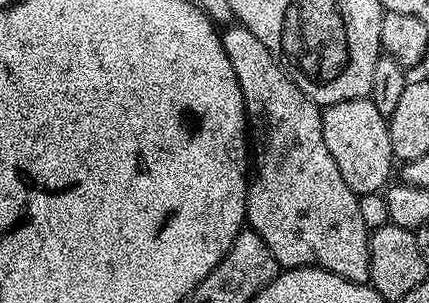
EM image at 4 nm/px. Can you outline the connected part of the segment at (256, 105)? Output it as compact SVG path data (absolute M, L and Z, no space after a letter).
M239 26L223 29L222 39L226 58L234 66L238 86L242 86L244 112L248 116L247 131L250 133L250 164L254 169L248 185L246 198L247 227L251 228L266 242L270 254L274 254L281 269L321 268L338 274L355 284L368 284L370 281L370 230L362 222L358 211L360 197L342 182L338 162L330 158L326 150L326 138L322 138L322 108L302 90L284 72L282 65L250 34L250 30Z

